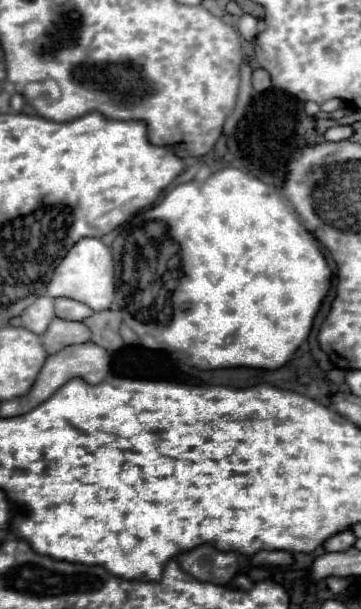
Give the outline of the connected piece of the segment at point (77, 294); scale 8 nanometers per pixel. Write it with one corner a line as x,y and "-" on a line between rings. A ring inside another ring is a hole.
82,238
78,240
56,266
52,280
48,282
46,294
52,298
74,298
84,302
94,312
108,310
114,302
114,260
110,248
100,238

